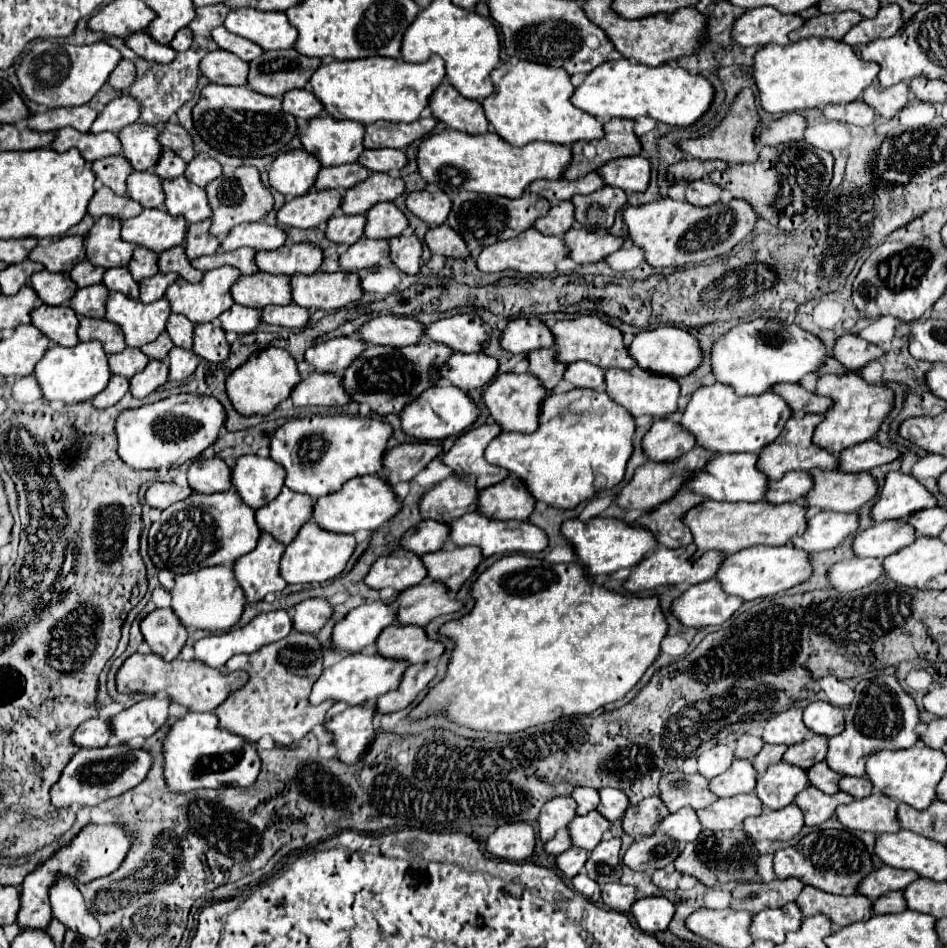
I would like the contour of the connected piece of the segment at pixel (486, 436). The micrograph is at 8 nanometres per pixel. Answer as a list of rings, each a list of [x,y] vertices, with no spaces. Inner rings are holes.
[[[484,424],[480,428],[468,430],[456,440],[454,448],[444,454],[444,464],[448,464],[454,474],[476,474],[480,490],[502,482],[510,472],[502,466],[494,466],[484,460],[486,446],[500,432],[502,428],[498,424]]]

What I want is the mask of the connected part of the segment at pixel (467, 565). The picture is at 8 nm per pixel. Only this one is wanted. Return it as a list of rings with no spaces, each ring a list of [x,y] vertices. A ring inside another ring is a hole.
[[[448,546],[422,556],[428,576],[444,582],[450,592],[458,592],[462,584],[476,572],[484,560],[478,546]]]

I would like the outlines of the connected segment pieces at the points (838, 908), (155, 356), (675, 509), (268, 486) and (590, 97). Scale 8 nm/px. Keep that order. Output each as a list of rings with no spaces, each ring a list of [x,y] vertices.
[[[804,886],[796,904],[802,916],[824,914],[834,928],[850,926],[854,922],[868,920],[872,916],[872,900],[864,898],[862,894],[852,896],[832,896],[828,892],[816,890],[812,886]]]
[[[162,332],[154,342],[140,346],[140,350],[142,350],[148,358],[152,358],[152,360],[166,360],[170,348],[172,348],[172,340],[170,340],[168,334],[164,334],[164,332]]]
[[[684,490],[684,494],[678,492],[672,500],[660,504],[656,510],[642,514],[636,520],[636,524],[650,528],[654,532],[654,536],[658,538],[658,542],[668,548],[688,546],[692,542],[692,532],[682,522],[682,518],[692,506],[698,506],[704,500],[706,500],[704,496],[700,496],[692,490]]]
[[[256,454],[238,458],[236,466],[232,468],[232,486],[242,496],[242,500],[256,510],[280,494],[284,478],[286,470],[282,464]]]
[[[622,58],[616,62],[604,62],[590,70],[584,82],[574,90],[572,104],[592,114],[600,122],[610,118],[634,120],[638,116],[648,116],[670,126],[690,126],[708,110],[712,98],[714,88],[700,74],[692,76],[688,70],[676,64],[662,64],[652,68],[644,64],[632,64]]]

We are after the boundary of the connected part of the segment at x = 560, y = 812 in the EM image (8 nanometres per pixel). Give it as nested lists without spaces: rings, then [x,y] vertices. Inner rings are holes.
[[[556,796],[548,800],[538,816],[538,828],[542,842],[550,840],[556,830],[568,826],[568,818],[576,816],[576,802],[572,802],[570,796]]]

